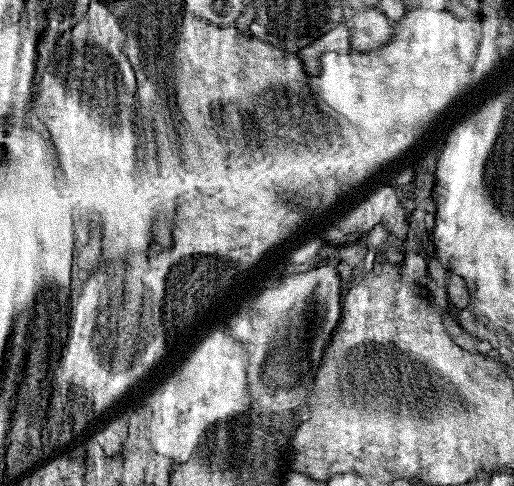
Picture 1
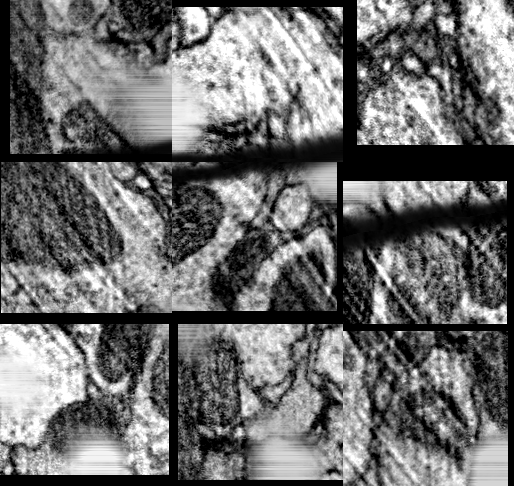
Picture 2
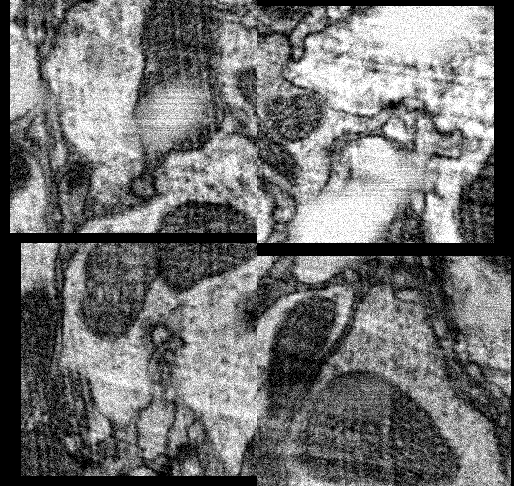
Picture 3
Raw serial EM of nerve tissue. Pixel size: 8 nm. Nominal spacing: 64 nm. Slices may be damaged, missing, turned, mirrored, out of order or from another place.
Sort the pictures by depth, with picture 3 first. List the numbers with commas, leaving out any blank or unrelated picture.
3, 2, 1

